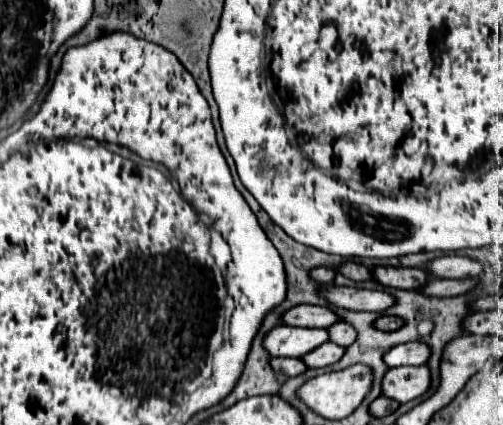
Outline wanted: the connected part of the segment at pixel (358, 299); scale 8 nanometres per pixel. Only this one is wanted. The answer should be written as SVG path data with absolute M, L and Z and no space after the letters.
M325 285L325 289L327 289L325 291L327 301L337 307L343 307L343 309L383 313L395 305L395 297L385 291L369 291L369 289L357 289L357 287L335 287L335 285L331 285L331 289Z

